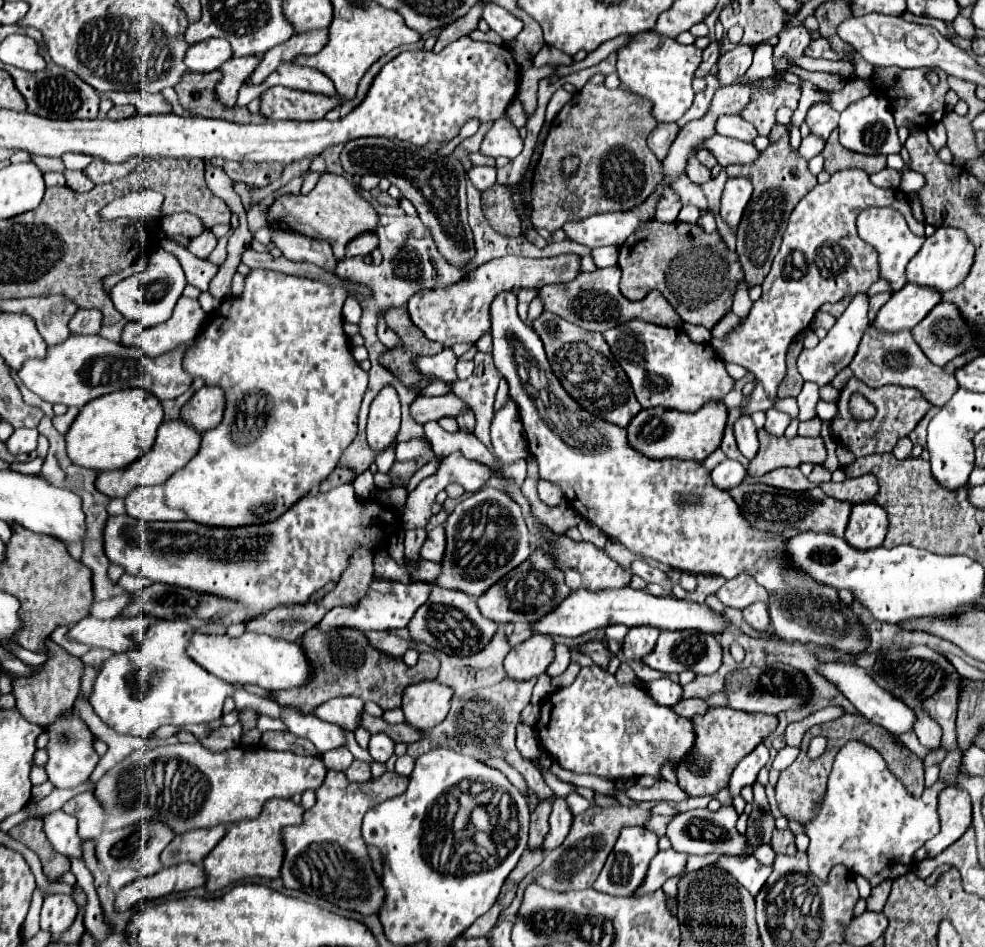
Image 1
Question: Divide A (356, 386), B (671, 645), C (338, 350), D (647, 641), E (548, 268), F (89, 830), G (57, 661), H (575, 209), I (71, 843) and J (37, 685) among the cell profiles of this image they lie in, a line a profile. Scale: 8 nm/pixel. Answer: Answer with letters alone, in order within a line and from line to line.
A C
B
D
E
F
G J
H
I

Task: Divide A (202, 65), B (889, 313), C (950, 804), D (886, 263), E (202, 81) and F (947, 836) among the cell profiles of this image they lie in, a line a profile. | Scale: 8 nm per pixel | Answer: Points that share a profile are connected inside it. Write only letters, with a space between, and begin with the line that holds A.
A
B
C F
D
E

